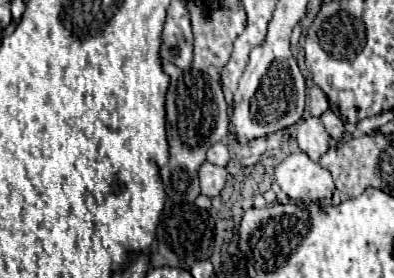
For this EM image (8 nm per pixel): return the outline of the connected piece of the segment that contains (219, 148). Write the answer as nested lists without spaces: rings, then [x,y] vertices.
[[[223,142],[213,144],[213,146],[207,150],[207,160],[209,160],[211,164],[217,164],[217,166],[227,166],[227,162],[229,162],[229,150],[227,150],[227,146],[225,146]]]

